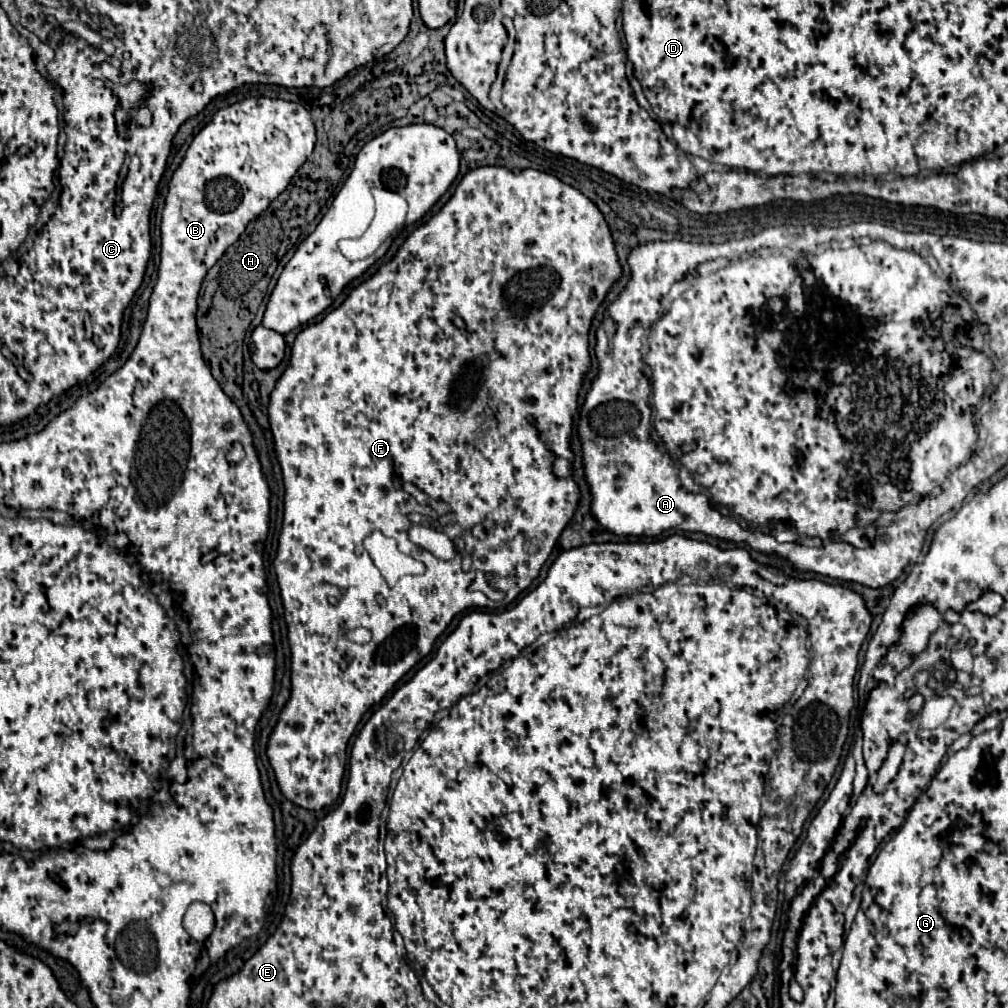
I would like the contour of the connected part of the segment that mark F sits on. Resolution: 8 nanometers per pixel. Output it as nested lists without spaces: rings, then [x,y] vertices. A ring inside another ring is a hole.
[[[479,167],[475,171],[469,171],[461,183],[457,185],[453,197],[443,205],[443,209],[433,215],[425,225],[419,225],[407,241],[399,247],[397,255],[385,263],[371,279],[355,287],[345,303],[331,311],[323,321],[311,323],[305,327],[291,349],[291,361],[277,381],[271,399],[269,399],[269,421],[271,431],[275,433],[275,451],[279,453],[279,465],[283,471],[283,483],[285,483],[285,517],[283,517],[283,529],[279,535],[279,549],[277,557],[273,561],[277,581],[281,587],[281,597],[285,621],[288,630],[289,647],[291,650],[291,699],[287,701],[285,709],[281,711],[281,719],[275,725],[269,745],[267,745],[267,757],[275,771],[279,789],[283,795],[293,801],[299,807],[319,811],[323,807],[329,807],[337,801],[341,793],[341,781],[345,773],[347,763],[347,743],[365,715],[369,707],[379,703],[393,687],[395,683],[411,671],[429,651],[433,649],[435,639],[449,627],[453,617],[467,609],[467,607],[485,607],[485,609],[497,609],[509,605],[521,591],[525,591],[533,579],[539,575],[543,563],[551,555],[561,531],[569,523],[569,519],[575,513],[575,507],[579,503],[579,487],[575,481],[559,479],[553,475],[553,461],[555,455],[573,459],[569,441],[571,441],[571,417],[577,409],[577,393],[581,387],[583,375],[591,367],[589,357],[589,327],[595,317],[597,307],[605,299],[607,291],[615,283],[615,279],[621,275],[621,267],[617,261],[615,245],[611,231],[601,215],[601,211],[577,189],[565,185],[553,175],[535,171],[535,169],[523,169],[519,173],[513,173],[505,167]],[[529,417],[535,419],[537,427],[529,421]],[[539,431],[545,433],[545,439],[541,439]],[[399,477],[403,483],[413,483],[417,489],[427,493],[433,499],[445,501],[451,505],[453,513],[445,517],[433,517],[439,525],[433,525],[429,521],[419,523],[431,529],[437,529],[445,533],[449,539],[459,543],[457,555],[451,561],[443,561],[435,557],[431,551],[415,545],[409,539],[409,527],[415,523],[409,521],[411,513],[427,515],[424,505],[419,505],[409,493],[397,489],[393,485],[393,479]],[[481,523],[485,527],[487,537],[475,539],[471,535],[471,527]],[[373,529],[381,529],[385,535],[393,535],[399,539],[399,549],[413,559],[421,561],[427,569],[423,575],[405,577],[399,579],[395,587],[389,587],[379,571],[375,573],[373,563],[369,563],[367,555],[363,555],[363,539],[373,533]],[[463,555],[471,557],[471,569],[463,569],[461,561]],[[475,571],[491,573],[491,585],[497,591],[505,593],[505,599],[499,603],[491,603],[485,595],[469,593],[469,585],[475,579]],[[355,627],[365,627],[371,631],[373,627],[373,641],[367,645],[357,645],[347,637],[347,631]],[[341,659],[347,659],[347,669],[341,671],[339,663]]]

